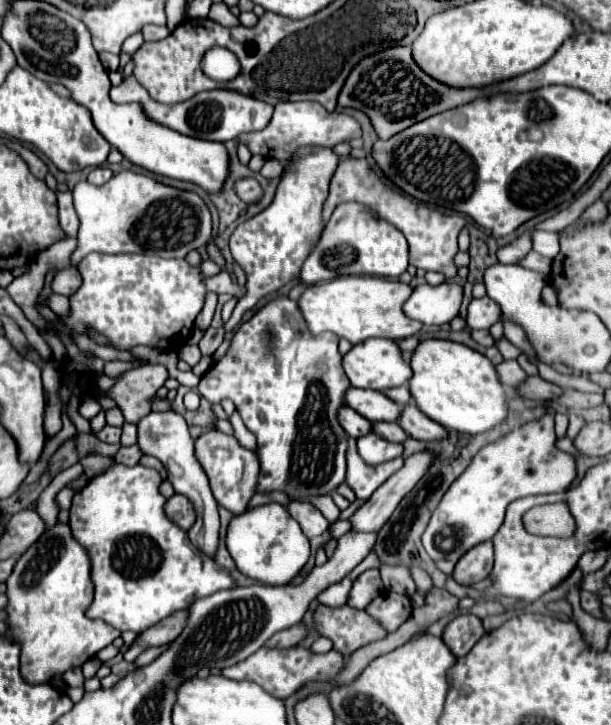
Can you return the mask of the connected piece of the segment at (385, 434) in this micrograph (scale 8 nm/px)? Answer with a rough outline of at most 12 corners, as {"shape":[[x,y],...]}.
{"shape":[[376,424],[376,434],[404,444],[408,434],[398,424]]}

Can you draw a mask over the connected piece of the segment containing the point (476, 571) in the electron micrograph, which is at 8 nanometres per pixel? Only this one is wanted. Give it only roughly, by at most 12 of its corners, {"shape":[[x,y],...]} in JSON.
{"shape":[[482,542],[458,560],[452,576],[470,586],[488,576],[494,544]]}

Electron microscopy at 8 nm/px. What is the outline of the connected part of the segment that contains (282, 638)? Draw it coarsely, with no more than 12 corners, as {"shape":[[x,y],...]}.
{"shape":[[300,622],[292,628],[280,630],[266,646],[288,648],[296,646],[308,636]]}

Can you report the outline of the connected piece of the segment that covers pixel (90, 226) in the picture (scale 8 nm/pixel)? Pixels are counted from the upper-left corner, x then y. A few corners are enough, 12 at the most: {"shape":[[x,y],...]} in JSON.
{"shape":[[136,172],[78,182],[70,268],[90,252],[184,258],[212,218]]}

